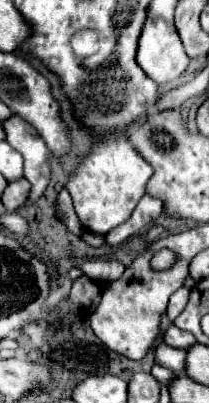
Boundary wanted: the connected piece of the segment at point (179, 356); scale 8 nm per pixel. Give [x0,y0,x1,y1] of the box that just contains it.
[155,343,187,379]

